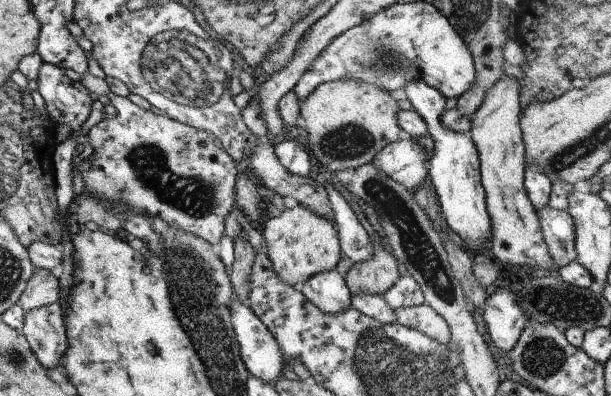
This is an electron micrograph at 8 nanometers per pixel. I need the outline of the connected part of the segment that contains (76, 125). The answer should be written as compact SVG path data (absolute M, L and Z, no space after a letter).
M44 62L40 71L38 71L38 93L42 95L45 101L45 107L53 123L68 125L71 131L78 131L90 116L92 99L89 96L90 91L78 81L73 81L65 73L64 69L54 66L51 63Z

